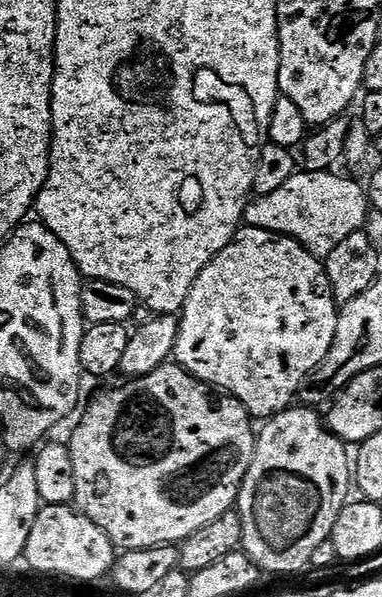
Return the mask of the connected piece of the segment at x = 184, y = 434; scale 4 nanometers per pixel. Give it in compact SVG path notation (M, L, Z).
M174 363L165 364L149 375L132 377L122 383L124 385L119 385L116 389L111 389L108 393L92 399L91 406L84 411L83 418L75 429L75 434L69 438L73 455L73 475L77 483L74 504L78 512L86 515L93 523L97 523L97 527L101 527L101 531L109 535L116 550L148 549L158 545L181 543L189 535L201 531L201 527L209 527L213 519L221 519L223 513L230 513L236 508L243 480L249 471L249 463L253 463L256 426L251 426L253 424L251 414L236 397L220 395L212 386L206 385L204 381L198 381L192 373L186 373L181 366Z

